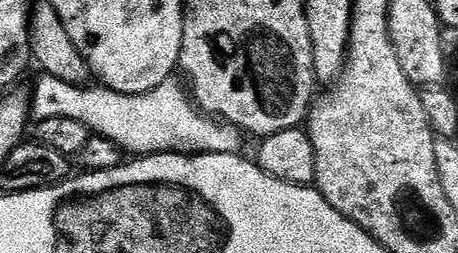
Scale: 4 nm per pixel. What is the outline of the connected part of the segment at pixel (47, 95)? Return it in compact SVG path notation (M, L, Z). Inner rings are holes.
M44 74L38 77L37 85L31 88L31 116L34 121L56 116L75 118L83 122L90 133L111 138L111 142L118 144L122 153L143 157L158 152L227 154L242 151L241 129L218 122L198 111L186 89L180 83L176 84L176 79L170 78L150 92L128 96L122 92L112 92L104 86L93 88L94 86L59 82L59 78Z

